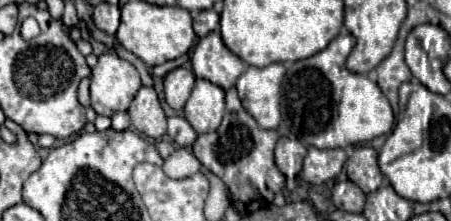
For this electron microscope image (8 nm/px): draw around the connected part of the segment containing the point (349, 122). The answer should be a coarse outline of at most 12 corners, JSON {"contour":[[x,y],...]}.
{"contour":[[349,32],[287,64],[291,132],[343,148],[391,132],[381,88]]}

